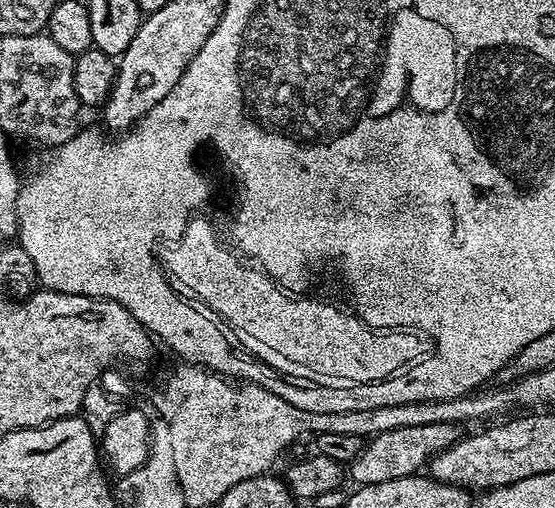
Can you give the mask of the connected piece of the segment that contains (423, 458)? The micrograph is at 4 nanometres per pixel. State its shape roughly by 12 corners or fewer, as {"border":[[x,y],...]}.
{"border":[[456,422],[407,424],[348,463],[358,486],[412,478],[460,437]]}

